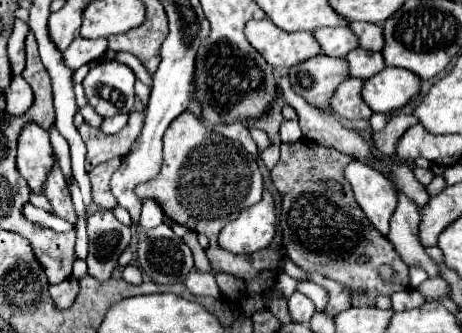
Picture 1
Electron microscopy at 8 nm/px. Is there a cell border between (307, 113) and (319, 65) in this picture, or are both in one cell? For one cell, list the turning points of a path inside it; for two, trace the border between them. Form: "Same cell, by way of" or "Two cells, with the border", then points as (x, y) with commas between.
Two cells, with the border (285, 73), (289, 78), (291, 89), (296, 94), (302, 96), (308, 104), (324, 112), (330, 112)

